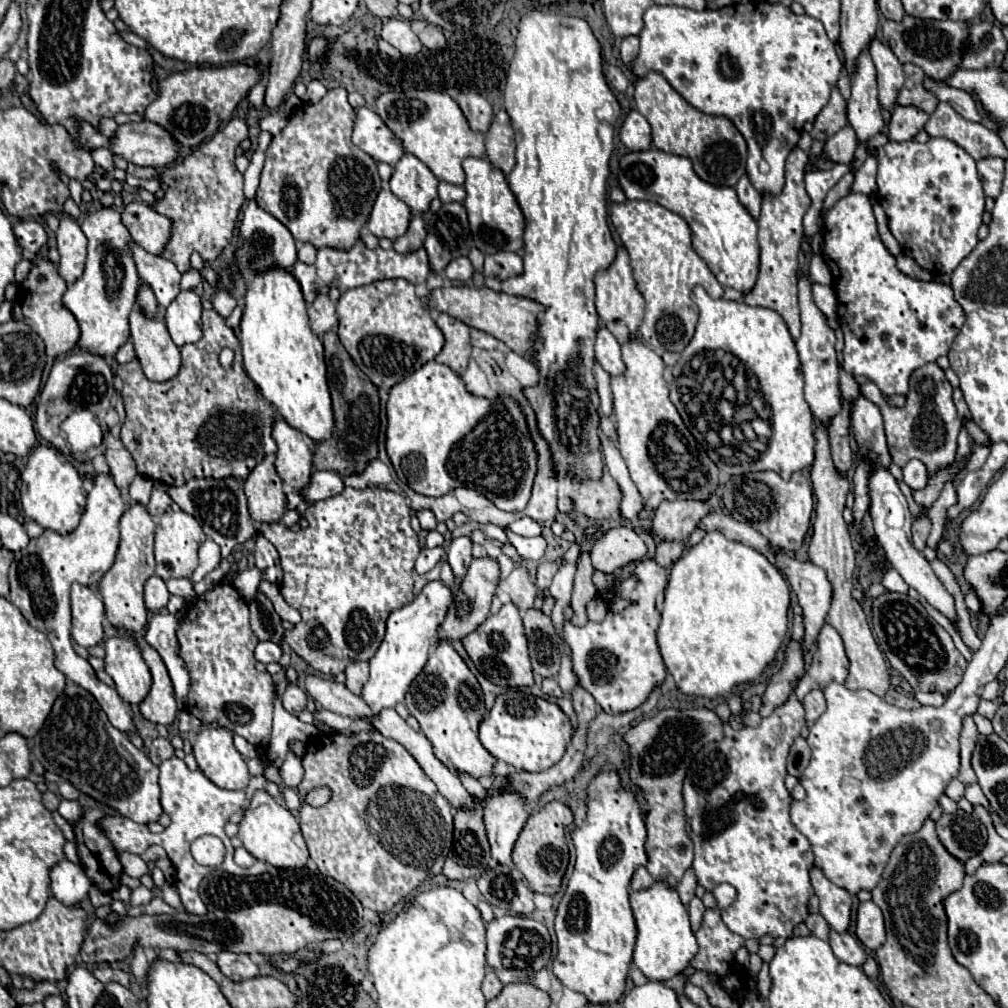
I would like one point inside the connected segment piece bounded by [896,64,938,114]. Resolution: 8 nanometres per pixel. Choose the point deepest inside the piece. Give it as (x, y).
(913, 94)

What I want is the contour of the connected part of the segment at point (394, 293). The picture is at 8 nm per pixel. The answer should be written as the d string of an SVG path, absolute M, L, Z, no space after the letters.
M398 278L398 280L378 280L368 286L346 290L340 300L336 302L338 312L338 336L354 364L378 386L384 390L390 390L394 384L402 382L406 376L416 372L426 362L434 360L436 354L440 354L444 346L444 336L436 322L430 318L428 308L420 302L420 298L414 292L414 284Z

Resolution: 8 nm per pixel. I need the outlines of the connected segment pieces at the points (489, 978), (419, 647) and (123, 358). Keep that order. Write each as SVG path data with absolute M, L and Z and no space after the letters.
M486 972L486 978L482 982L482 994L484 994L484 998L492 1000L492 998L496 998L500 994L500 990L502 990L502 982L492 972Z
M430 582L424 590L414 598L414 602L406 604L400 610L394 610L386 620L386 636L370 658L370 678L362 686L362 700L368 704L374 716L380 714L384 708L394 708L398 702L404 700L410 684L420 674L420 670L428 662L428 652L436 638L436 626L446 616L446 610L452 602L450 590L442 582Z
M128 340L126 344L122 344L122 346L118 348L118 352L116 352L114 358L116 358L120 364L126 364L126 362L130 362L134 356L136 356L136 352L134 352L134 346L132 346L132 340Z

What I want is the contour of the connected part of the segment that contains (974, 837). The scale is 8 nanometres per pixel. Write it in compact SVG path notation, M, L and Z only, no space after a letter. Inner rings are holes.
M960 808L956 814L942 814L942 818L936 822L936 832L946 852L960 862L980 854L988 838L986 826L978 820L978 816L966 814Z

